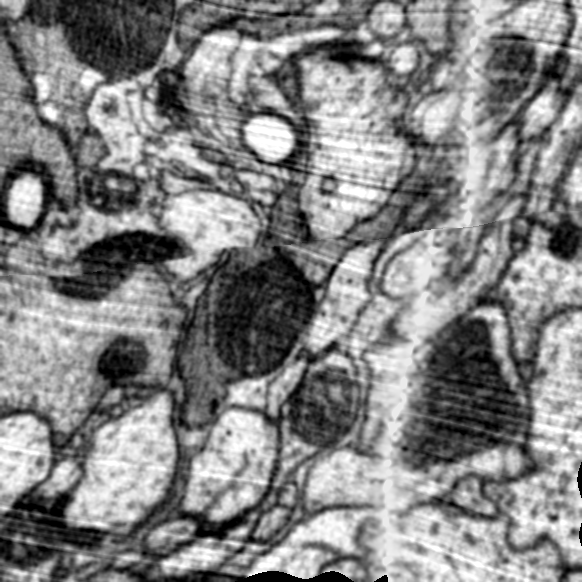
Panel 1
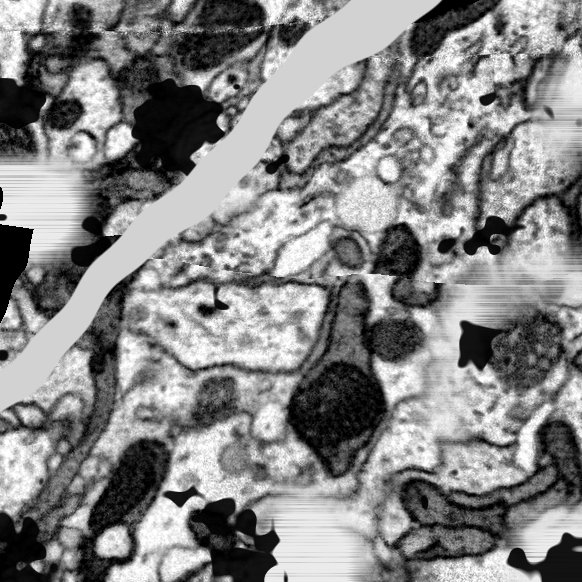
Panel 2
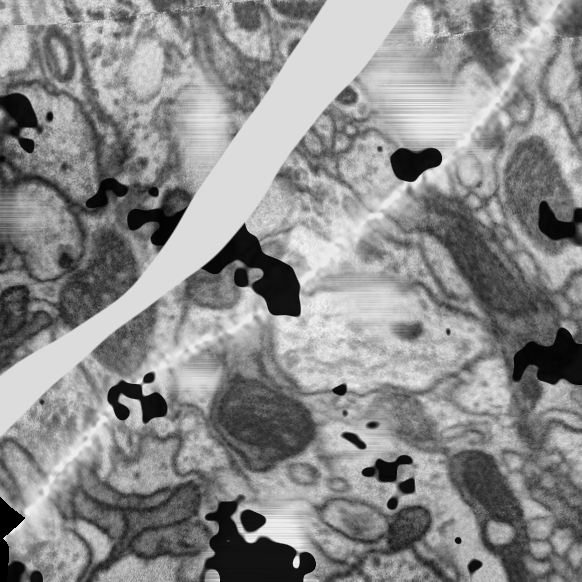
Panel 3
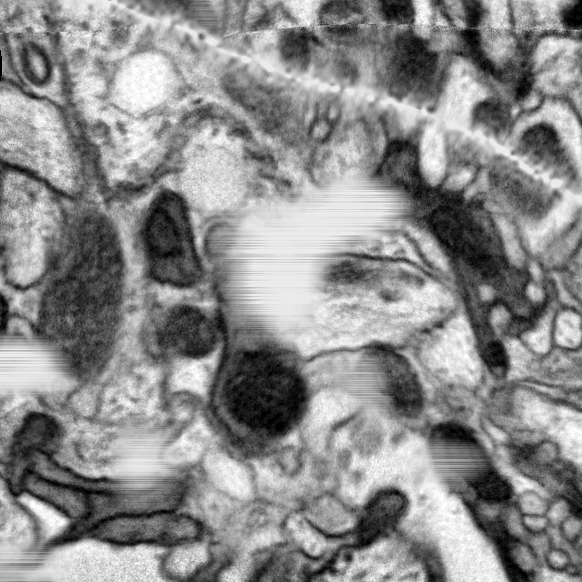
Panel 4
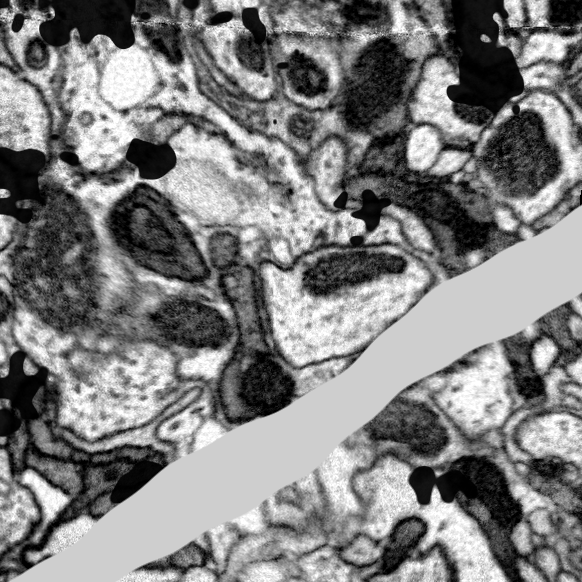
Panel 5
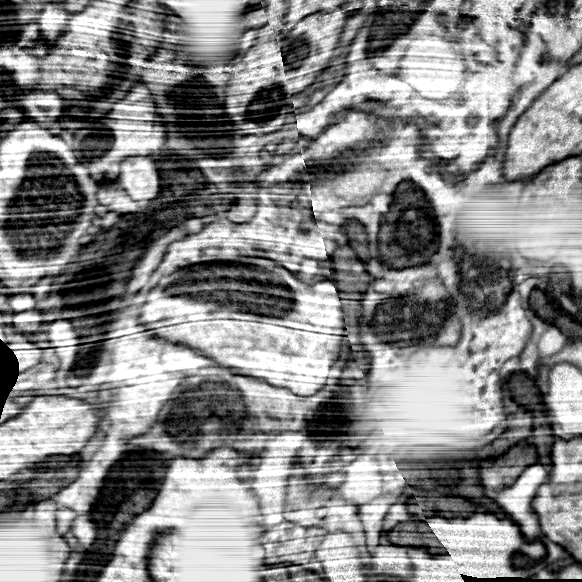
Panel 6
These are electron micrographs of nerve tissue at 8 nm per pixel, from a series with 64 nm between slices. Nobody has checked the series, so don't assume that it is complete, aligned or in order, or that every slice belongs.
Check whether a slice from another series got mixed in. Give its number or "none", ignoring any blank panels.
1

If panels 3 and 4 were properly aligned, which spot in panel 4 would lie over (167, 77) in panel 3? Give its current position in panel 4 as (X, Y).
(171, 92)

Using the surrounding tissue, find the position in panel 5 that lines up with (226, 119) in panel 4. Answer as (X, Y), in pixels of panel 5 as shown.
(204, 122)

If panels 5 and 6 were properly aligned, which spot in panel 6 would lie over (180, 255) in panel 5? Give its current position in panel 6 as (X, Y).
(390, 249)

